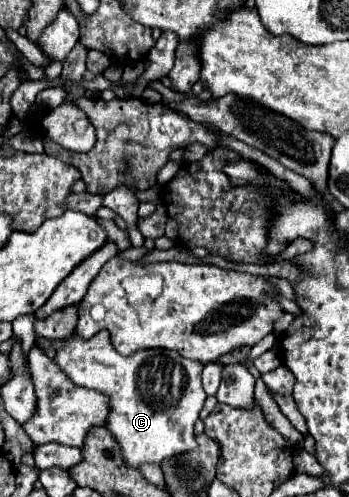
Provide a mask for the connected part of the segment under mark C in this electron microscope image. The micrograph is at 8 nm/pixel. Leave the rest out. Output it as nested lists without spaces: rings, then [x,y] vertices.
[[[101,330],[93,338],[71,334],[61,342],[63,346],[53,358],[61,372],[77,386],[95,388],[109,396],[105,428],[119,444],[127,468],[139,468],[141,464],[161,466],[167,458],[197,448],[193,426],[207,398],[201,386],[201,362],[187,360],[173,350],[155,348],[123,356],[111,344],[107,330]]]

